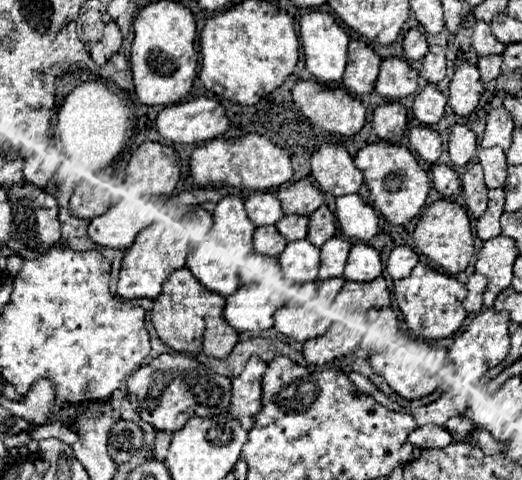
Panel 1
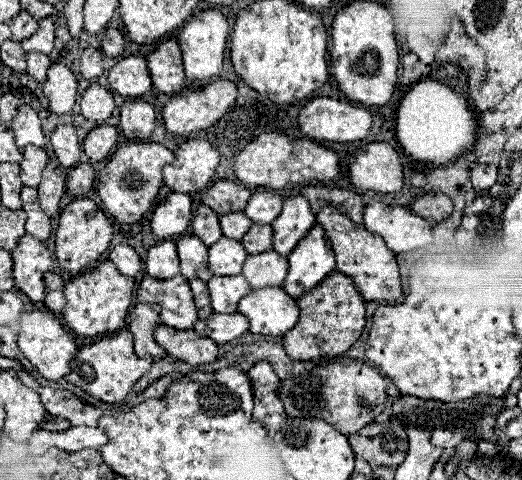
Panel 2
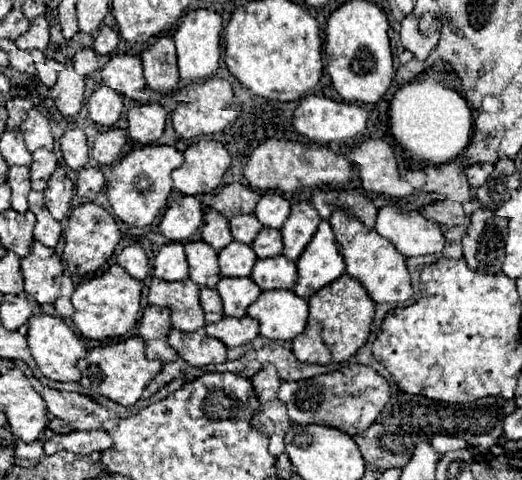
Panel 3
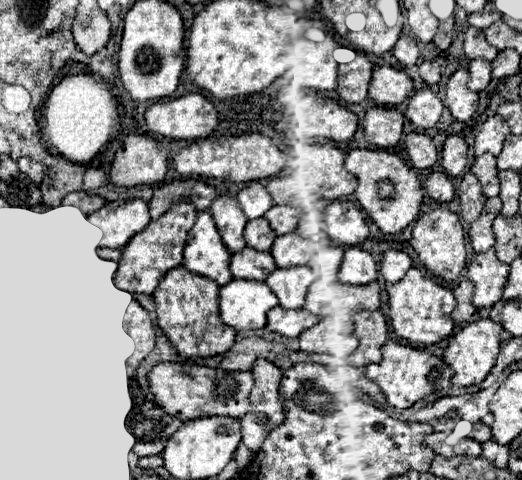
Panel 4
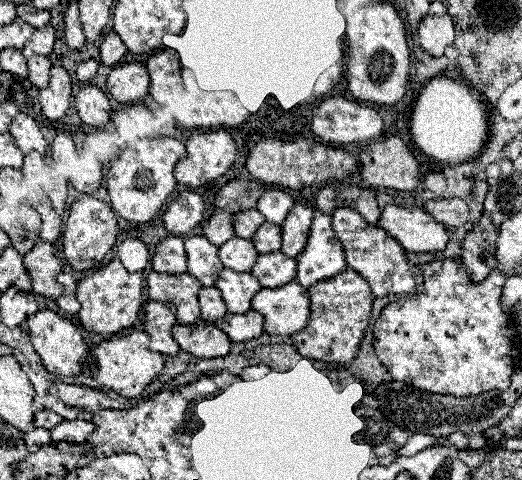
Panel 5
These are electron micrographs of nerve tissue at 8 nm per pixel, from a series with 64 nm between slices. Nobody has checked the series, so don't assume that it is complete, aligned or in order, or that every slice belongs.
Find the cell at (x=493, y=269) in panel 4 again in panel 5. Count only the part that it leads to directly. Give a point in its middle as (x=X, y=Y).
(x=44, y=265)

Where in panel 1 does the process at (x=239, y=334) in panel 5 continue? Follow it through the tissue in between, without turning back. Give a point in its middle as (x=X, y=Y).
(x=302, y=325)

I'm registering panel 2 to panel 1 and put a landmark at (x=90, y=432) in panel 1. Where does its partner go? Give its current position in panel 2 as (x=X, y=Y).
(x=427, y=434)

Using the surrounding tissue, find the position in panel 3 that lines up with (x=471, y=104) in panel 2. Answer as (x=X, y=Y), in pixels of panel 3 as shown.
(x=463, y=101)

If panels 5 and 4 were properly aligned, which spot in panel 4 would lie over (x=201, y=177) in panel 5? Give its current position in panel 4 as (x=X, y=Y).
(x=326, y=188)

